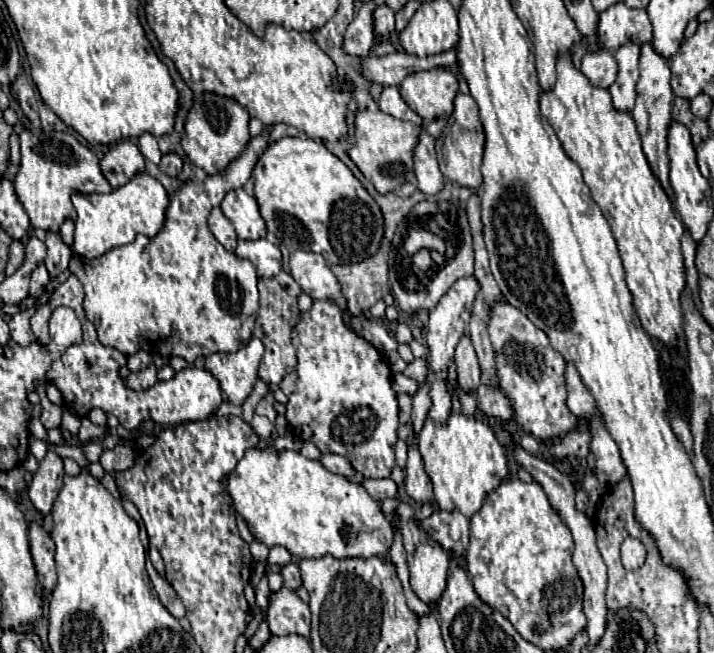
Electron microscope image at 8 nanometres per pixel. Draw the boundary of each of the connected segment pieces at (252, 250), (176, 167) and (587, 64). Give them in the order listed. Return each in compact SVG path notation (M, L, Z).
M268 239L238 241L238 247L234 253L242 259L248 259L254 265L258 277L272 277L272 275L278 275L282 269L280 249L272 245Z
M168 153L162 157L160 161L160 169L170 175L170 177L176 177L180 171L182 171L182 159L176 155L176 153Z
M608 49L586 53L580 61L580 71L590 79L592 85L608 89L618 75L618 63Z

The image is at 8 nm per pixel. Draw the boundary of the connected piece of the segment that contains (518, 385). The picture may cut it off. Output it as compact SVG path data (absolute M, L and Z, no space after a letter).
M500 305L492 309L488 331L494 345L496 369L502 387L510 393L514 401L516 423L540 441L554 441L576 429L580 417L568 411L564 395L566 361L558 351L550 347L544 331L540 331L520 309L512 305Z

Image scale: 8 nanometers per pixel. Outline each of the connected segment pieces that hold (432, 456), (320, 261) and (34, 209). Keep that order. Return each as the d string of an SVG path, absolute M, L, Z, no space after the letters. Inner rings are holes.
M452 411L448 421L440 427L432 417L426 417L418 439L418 449L424 459L426 473L434 485L436 503L444 511L458 509L470 519L476 511L480 511L486 495L508 477L504 447L500 447L492 429L474 417Z
M304 249L294 251L290 255L290 275L296 279L300 289L312 299L336 299L336 303L340 303L340 309L346 311L346 303L340 293L340 283L332 275L322 255Z
M28 129L20 133L20 169L14 177L14 191L24 205L24 211L30 217L32 227L44 231L58 231L60 223L66 217L74 219L70 193L108 193L112 191L110 183L100 173L98 157L84 147L74 135L70 133L42 133L34 135Z

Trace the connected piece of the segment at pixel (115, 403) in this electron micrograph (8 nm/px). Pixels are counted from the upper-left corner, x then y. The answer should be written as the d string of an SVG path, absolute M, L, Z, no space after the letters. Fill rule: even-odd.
M70 275L60 287L54 289L50 301L38 307L30 319L36 343L42 347L50 345L48 319L56 307L64 305L64 307L74 309L76 317L82 323L82 333L84 333L82 343L70 345L68 349L64 349L64 353L58 359L54 359L50 369L46 371L46 381L58 387L58 391L62 393L64 405L70 413L82 419L90 413L90 409L100 407L102 411L112 413L120 421L120 425L126 429L136 429L146 419L152 419L154 423L160 423L160 425L180 425L188 421L210 419L216 413L216 409L222 403L222 389L220 389L220 383L214 379L214 375L202 367L182 369L170 381L158 381L156 385L144 391L134 391L126 387L124 377L120 377L120 367L126 365L126 355L116 351L114 347L100 343L94 323L84 315L82 301L84 301L82 283L74 275Z

